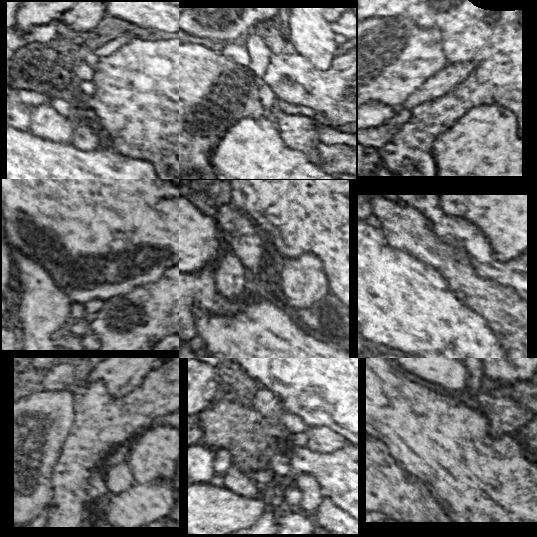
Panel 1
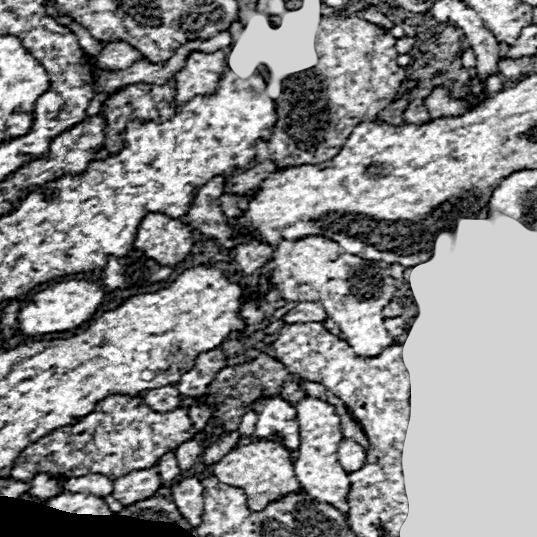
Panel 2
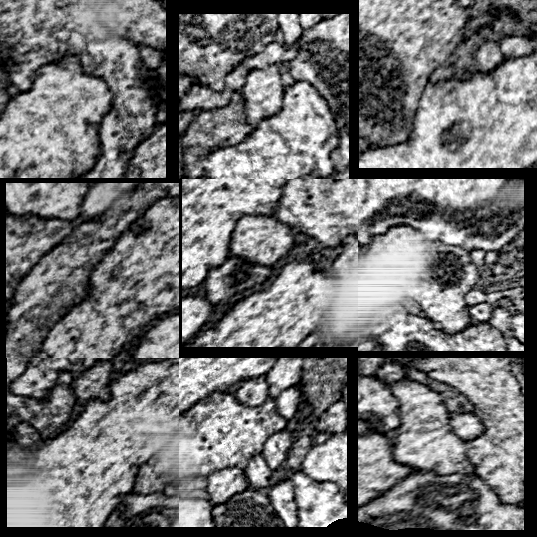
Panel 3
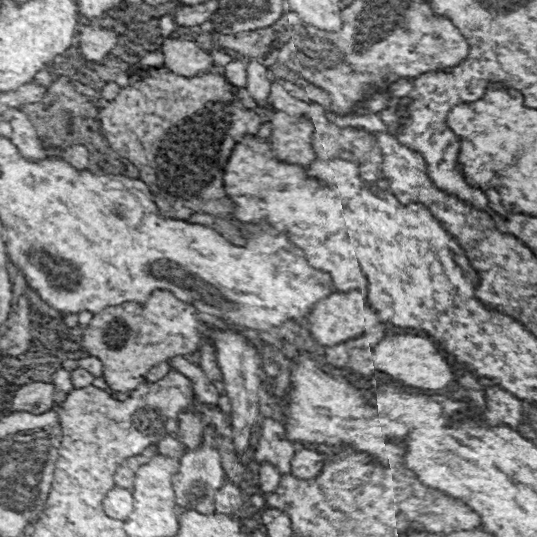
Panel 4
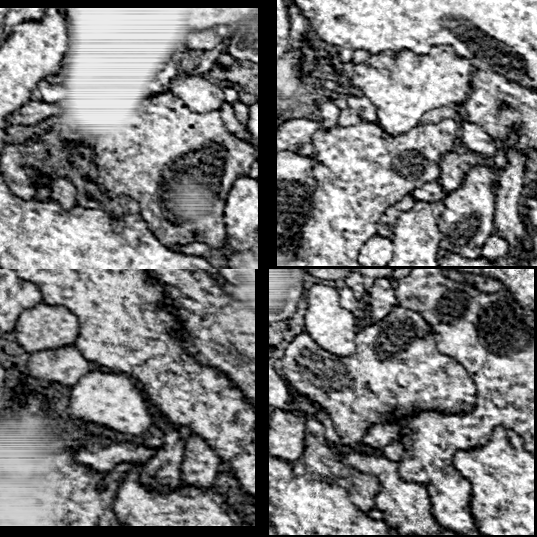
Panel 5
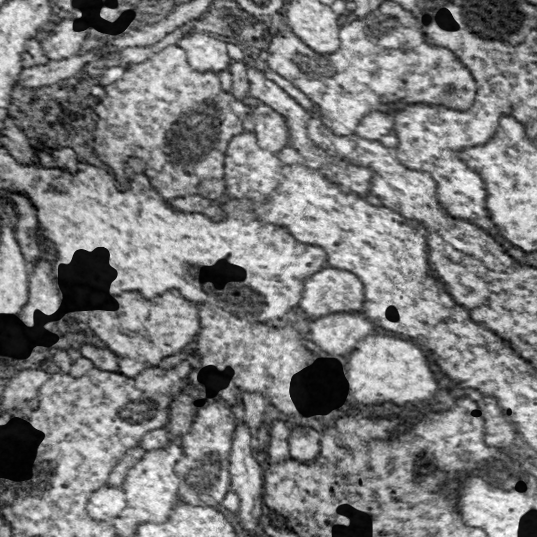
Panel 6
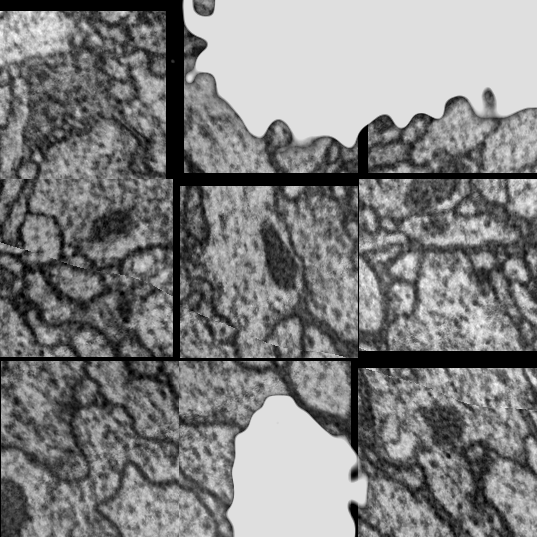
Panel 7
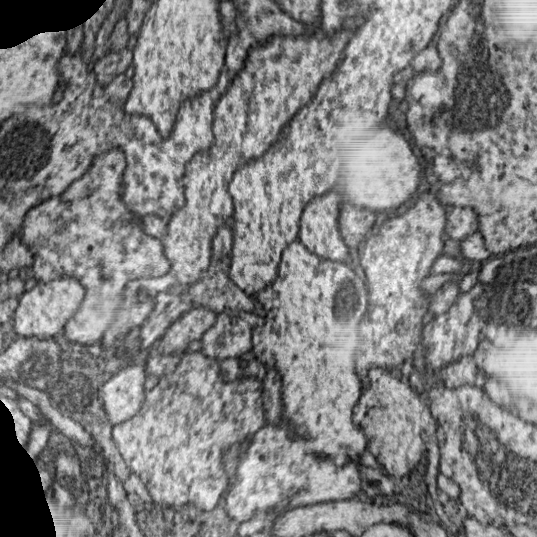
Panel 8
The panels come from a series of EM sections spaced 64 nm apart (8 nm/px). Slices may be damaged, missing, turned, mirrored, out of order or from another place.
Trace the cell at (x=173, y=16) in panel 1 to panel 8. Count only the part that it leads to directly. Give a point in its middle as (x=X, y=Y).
(x=123, y=395)

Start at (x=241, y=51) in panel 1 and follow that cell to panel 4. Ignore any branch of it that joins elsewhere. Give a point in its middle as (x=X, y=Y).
(x=237, y=72)

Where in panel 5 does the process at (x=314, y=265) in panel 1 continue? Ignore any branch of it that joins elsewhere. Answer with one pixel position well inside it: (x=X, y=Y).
(x=47, y=326)

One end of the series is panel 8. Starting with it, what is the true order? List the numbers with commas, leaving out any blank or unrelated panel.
8, 7, 6, 5, 4, 3, 2, 1

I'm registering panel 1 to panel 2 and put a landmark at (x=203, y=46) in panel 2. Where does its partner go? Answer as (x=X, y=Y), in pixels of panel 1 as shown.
(x=294, y=110)

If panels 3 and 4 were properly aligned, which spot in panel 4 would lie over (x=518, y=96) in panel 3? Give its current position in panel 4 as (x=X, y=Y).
(x=54, y=182)

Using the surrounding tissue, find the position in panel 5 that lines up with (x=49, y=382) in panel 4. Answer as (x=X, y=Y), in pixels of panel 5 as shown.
(x=319, y=120)

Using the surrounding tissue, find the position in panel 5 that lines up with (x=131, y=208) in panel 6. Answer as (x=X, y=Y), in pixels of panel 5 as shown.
(x=122, y=252)

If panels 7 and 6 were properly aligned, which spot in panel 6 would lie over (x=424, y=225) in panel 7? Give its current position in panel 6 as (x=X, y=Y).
(x=242, y=464)

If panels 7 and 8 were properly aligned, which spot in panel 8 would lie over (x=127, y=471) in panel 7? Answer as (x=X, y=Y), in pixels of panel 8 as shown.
(x=159, y=133)

